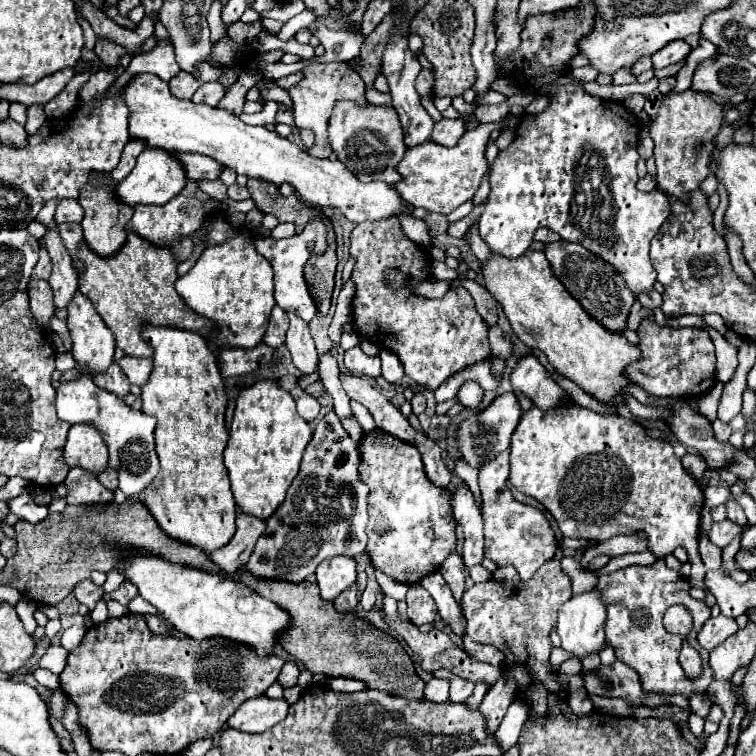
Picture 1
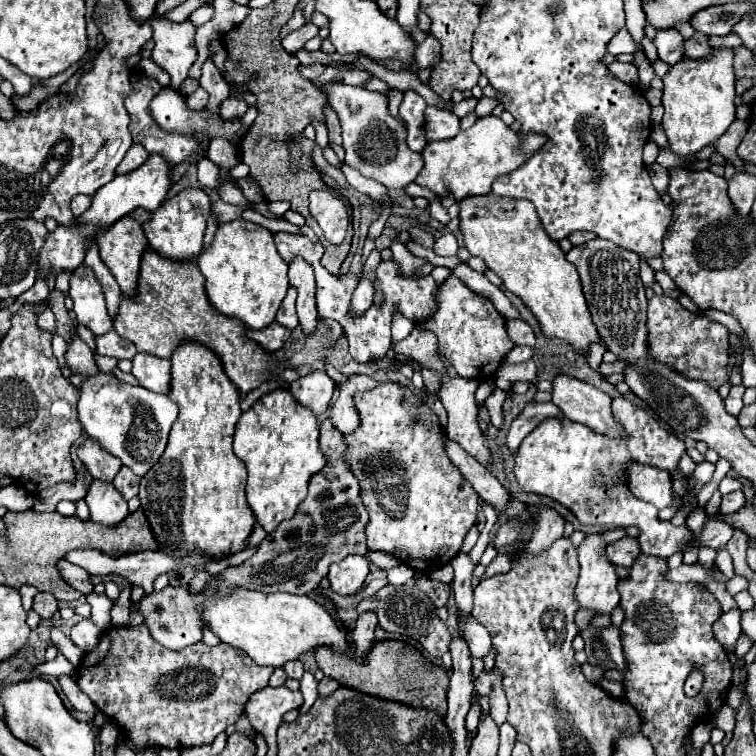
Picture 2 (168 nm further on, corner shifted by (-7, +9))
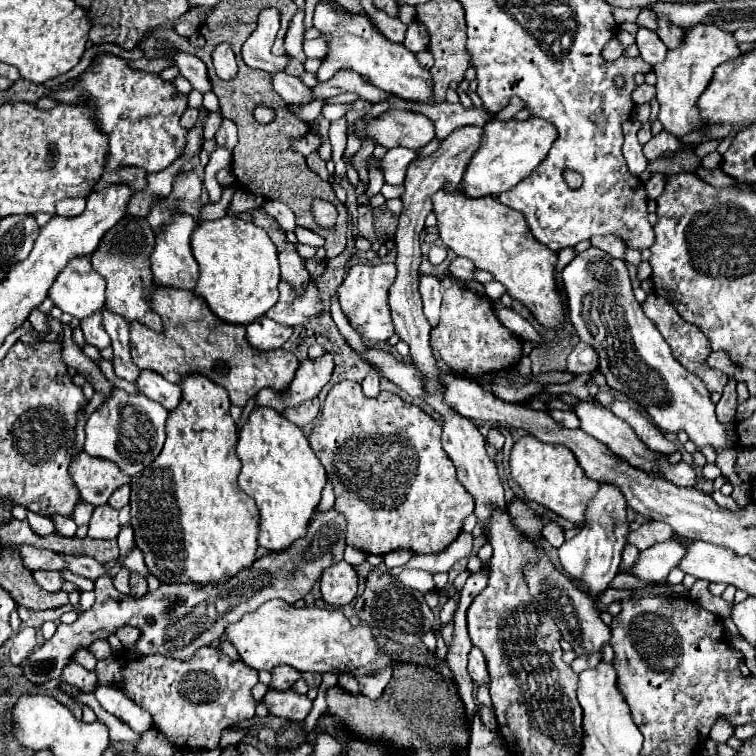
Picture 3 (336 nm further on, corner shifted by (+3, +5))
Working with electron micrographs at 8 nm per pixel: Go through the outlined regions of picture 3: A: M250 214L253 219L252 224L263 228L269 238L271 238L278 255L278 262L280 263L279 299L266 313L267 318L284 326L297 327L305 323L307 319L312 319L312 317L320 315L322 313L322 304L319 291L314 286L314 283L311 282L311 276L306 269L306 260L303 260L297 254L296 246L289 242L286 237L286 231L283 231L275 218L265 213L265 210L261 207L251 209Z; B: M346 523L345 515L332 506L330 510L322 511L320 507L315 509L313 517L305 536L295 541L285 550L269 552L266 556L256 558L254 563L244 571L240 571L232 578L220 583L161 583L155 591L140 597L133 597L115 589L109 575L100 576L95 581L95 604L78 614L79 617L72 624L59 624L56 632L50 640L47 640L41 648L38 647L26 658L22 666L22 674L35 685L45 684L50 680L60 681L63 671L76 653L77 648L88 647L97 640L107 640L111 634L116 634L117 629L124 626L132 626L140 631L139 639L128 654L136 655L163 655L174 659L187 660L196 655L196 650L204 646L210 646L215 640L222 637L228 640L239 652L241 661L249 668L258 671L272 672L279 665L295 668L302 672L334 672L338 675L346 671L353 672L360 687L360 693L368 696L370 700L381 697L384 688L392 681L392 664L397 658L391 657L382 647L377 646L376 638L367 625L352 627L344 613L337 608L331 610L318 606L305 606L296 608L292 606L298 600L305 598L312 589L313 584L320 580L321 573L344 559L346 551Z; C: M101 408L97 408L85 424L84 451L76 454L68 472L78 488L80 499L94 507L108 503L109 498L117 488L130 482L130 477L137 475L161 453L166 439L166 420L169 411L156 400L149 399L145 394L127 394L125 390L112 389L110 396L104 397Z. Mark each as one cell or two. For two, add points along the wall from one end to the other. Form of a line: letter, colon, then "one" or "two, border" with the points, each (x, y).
A: two, border (280, 279), (283, 279), (297, 294), (303, 292), (305, 286), (309, 282), (311, 283)
B: two, border (291, 605), (279, 598), (264, 601), (238, 620), (231, 622), (223, 630), (224, 636)
C: two, border (84, 451), (96, 457), (109, 459), (129, 477)

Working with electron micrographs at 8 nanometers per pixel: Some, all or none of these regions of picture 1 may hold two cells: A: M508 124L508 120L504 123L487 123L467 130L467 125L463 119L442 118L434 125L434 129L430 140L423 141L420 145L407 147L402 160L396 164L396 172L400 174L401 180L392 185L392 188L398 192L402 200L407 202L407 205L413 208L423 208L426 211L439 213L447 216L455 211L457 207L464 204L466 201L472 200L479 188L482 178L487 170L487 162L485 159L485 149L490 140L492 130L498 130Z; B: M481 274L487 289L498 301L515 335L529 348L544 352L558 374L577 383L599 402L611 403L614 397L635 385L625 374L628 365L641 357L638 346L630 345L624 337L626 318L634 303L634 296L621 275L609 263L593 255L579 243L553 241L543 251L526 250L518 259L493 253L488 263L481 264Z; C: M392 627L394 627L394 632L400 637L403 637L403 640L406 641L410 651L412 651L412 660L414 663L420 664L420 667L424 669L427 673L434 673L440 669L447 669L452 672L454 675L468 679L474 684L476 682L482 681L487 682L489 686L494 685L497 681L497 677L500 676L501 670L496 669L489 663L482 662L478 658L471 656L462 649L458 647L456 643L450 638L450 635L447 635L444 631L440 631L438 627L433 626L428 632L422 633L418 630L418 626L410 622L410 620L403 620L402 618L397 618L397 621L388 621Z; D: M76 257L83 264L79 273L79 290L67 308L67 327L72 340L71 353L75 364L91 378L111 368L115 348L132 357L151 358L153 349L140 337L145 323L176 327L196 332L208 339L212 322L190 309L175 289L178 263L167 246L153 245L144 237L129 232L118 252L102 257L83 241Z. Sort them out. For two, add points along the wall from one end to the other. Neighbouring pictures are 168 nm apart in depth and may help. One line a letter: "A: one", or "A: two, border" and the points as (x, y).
A: two, border (466, 129), (458, 142), (451, 147), (430, 140)
B: two, border (543, 251), (552, 274), (581, 307), (606, 328), (622, 332)
C: one
D: two, border (79, 289), (111, 331), (115, 347)

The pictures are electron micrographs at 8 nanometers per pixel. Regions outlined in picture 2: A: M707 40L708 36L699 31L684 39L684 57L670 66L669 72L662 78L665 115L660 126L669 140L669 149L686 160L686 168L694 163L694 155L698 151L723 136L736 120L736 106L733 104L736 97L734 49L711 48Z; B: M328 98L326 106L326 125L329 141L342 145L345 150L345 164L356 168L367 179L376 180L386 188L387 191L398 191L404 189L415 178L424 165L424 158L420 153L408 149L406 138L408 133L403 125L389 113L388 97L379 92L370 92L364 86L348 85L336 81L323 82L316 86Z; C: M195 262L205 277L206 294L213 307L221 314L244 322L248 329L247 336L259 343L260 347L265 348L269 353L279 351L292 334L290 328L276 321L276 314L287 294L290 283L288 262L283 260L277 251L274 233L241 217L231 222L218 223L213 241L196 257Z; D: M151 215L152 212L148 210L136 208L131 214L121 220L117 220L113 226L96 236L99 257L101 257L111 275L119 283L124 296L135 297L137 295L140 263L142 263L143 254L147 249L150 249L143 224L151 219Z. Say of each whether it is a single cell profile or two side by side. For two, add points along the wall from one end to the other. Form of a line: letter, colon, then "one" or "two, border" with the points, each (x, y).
A: two, border (712, 48), (704, 57), (684, 57)
B: two, border (328, 104), (338, 118), (342, 144)
C: two, border (275, 321), (271, 321), (259, 329), (248, 329)
D: one

